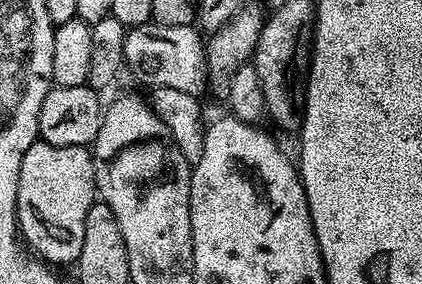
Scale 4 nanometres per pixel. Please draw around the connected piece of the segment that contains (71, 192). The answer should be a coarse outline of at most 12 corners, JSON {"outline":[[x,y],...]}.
{"outline":[[32,144],[16,195],[23,243],[82,254],[98,200],[87,147]]}

